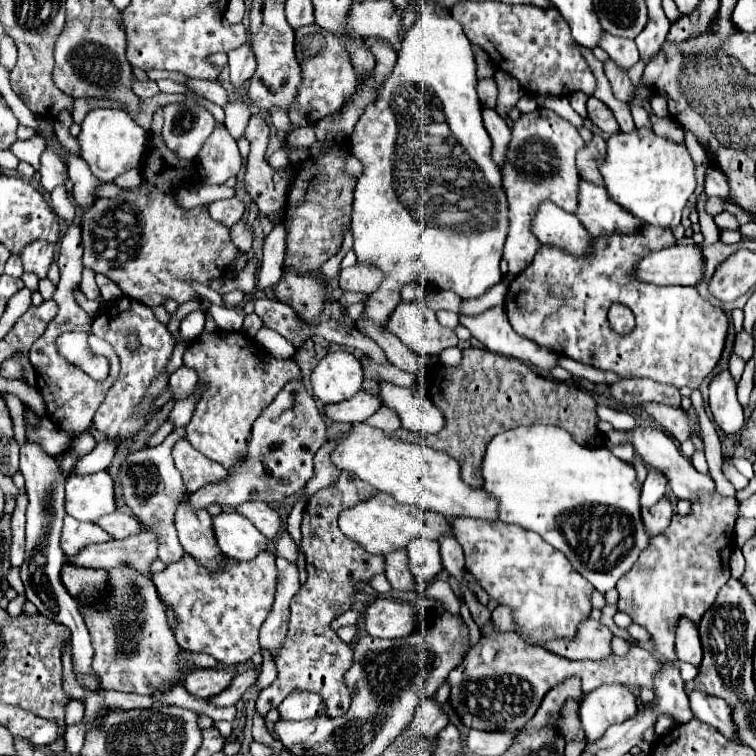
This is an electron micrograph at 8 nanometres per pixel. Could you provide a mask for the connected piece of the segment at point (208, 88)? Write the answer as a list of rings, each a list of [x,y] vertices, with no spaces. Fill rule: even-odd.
[[[188,78],[188,80],[186,80],[186,88],[194,90],[196,94],[202,94],[202,96],[208,98],[210,102],[216,102],[218,106],[226,106],[226,102],[228,102],[228,94],[226,94],[226,90],[220,86],[220,82]]]

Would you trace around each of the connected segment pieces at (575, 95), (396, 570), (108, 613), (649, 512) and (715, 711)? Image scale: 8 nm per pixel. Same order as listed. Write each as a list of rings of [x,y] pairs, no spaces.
[[[572,92],[570,96],[568,96],[568,100],[570,100],[570,104],[572,104],[572,108],[586,120],[588,118],[588,114],[586,114],[586,100],[588,100],[590,96],[588,94],[584,94],[584,92]]]
[[[396,550],[394,554],[386,554],[386,578],[398,592],[414,592],[414,576],[408,570],[406,550]]]
[[[126,566],[110,570],[110,574],[114,574],[114,578],[110,578],[108,600],[98,606],[78,606],[92,636],[92,668],[104,690],[152,694],[164,682],[184,676],[188,670],[184,652],[166,626],[166,612],[158,598],[156,586],[148,578],[142,578],[142,574],[126,570]]]
[[[668,496],[660,498],[654,506],[642,510],[642,520],[650,536],[660,534],[670,524],[670,518],[672,518],[672,502]]]
[[[698,690],[690,692],[690,706],[694,712],[694,718],[716,726],[726,738],[730,738],[730,742],[746,746],[740,736],[738,736],[738,728],[732,720],[732,708],[726,706],[726,702],[722,702],[722,698],[710,698],[708,694],[702,694]]]

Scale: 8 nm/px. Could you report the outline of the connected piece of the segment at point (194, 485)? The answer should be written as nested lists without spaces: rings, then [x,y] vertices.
[[[180,440],[174,446],[172,456],[174,456],[176,468],[184,478],[188,492],[196,492],[206,484],[214,484],[228,478],[228,470],[224,466],[220,466],[218,462],[212,462],[210,458],[194,450],[188,440]]]

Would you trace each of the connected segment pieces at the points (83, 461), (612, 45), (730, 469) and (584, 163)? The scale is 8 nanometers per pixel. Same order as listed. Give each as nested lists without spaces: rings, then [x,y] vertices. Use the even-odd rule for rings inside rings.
[[[112,440],[112,442],[100,442],[94,446],[92,452],[88,452],[86,456],[78,458],[76,466],[74,466],[74,474],[94,474],[94,472],[102,472],[106,470],[112,460],[114,460],[114,454],[116,454],[116,446],[120,442],[118,440]]]
[[[606,34],[606,38],[602,38],[602,42],[600,42],[600,48],[606,50],[610,60],[616,62],[622,70],[632,68],[638,62],[638,50],[636,50],[634,42],[628,38],[618,38],[618,36]]]
[[[724,464],[722,472],[724,472],[726,480],[728,480],[736,490],[742,490],[742,488],[748,484],[748,478],[744,478],[744,476],[742,476],[734,466],[730,466],[730,464]]]
[[[594,136],[582,150],[580,154],[576,156],[576,164],[578,164],[578,170],[582,174],[584,180],[596,184],[596,186],[604,186],[604,178],[600,174],[600,164],[604,162],[606,158],[606,140],[602,140],[600,136]]]

